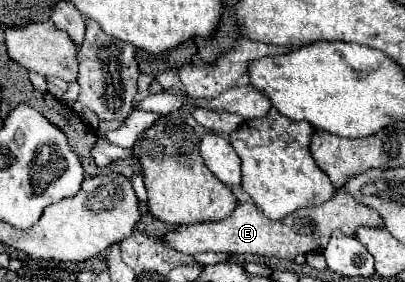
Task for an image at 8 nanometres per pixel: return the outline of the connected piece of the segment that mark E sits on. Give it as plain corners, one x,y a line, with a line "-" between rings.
341,188
335,194
317,206
299,208
289,214
285,220
269,220
257,210
251,202
237,202
235,210
223,220
209,220
199,224
181,224
175,230
169,230
163,236
163,244
171,250
183,254
199,252
235,252
235,254
259,254
259,256
277,256
293,260
297,254
323,252
333,230
341,230
345,236
355,236
359,226
383,226
383,220
377,212
355,202

